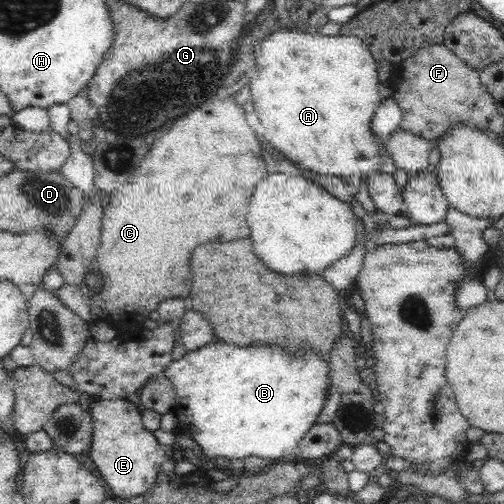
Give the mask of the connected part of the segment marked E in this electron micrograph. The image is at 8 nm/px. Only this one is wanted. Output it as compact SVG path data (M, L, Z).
M126 398L100 399L88 405L92 414L93 430L90 442L92 470L98 470L106 480L110 492L120 498L143 496L155 483L160 466L168 460L169 451L144 428L140 409Z

